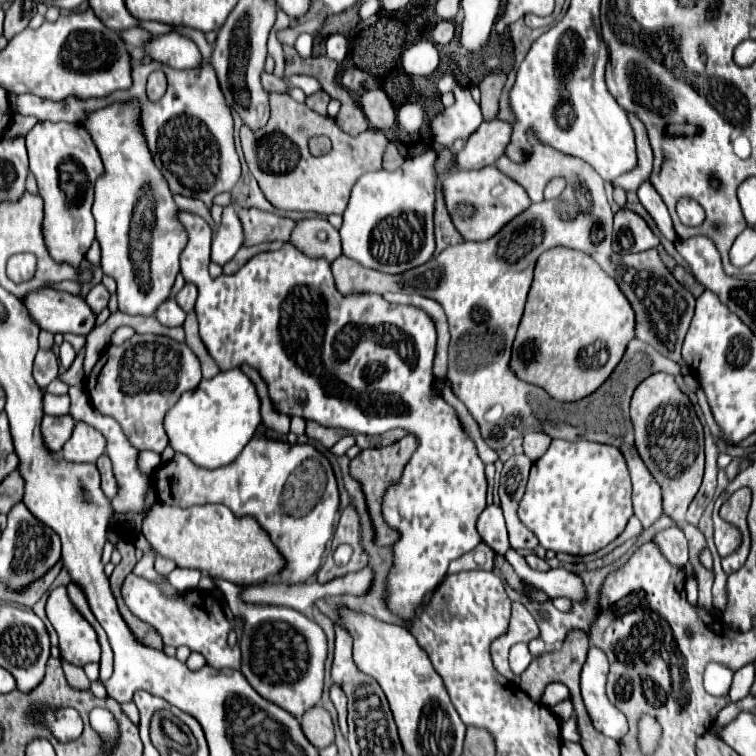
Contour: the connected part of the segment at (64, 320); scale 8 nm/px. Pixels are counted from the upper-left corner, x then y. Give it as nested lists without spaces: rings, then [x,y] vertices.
[[[42,288],[24,298],[34,322],[48,332],[72,332],[86,336],[96,326],[96,312],[86,304],[84,298]]]

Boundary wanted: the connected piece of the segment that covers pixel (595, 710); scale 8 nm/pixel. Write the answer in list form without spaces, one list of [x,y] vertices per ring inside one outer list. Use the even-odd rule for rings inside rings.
[[[590,646],[588,658],[582,668],[582,698],[592,718],[592,724],[602,734],[620,740],[628,732],[628,722],[626,716],[618,708],[614,708],[606,698],[604,692],[606,674],[608,674],[606,654],[600,648]]]

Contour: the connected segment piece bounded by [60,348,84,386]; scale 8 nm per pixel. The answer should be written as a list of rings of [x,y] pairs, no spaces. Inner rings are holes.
[[[84,348],[76,354],[72,366],[70,366],[66,372],[60,374],[60,378],[62,378],[66,384],[74,386],[74,384],[80,384],[80,382],[82,382],[82,380],[80,380],[80,378],[84,376],[84,372],[82,372],[82,360],[84,360]]]

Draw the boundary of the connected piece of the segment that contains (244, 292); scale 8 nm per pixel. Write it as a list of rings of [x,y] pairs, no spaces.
[[[178,210],[178,218],[182,220],[182,226],[188,232],[188,244],[182,250],[180,256],[180,266],[182,266],[182,274],[186,278],[186,282],[192,282],[198,286],[198,300],[196,300],[196,314],[198,314],[198,322],[200,322],[200,336],[202,342],[206,344],[208,352],[212,354],[212,358],[218,362],[220,370],[232,370],[234,366],[240,366],[242,362],[248,362],[250,366],[254,366],[262,378],[268,382],[268,390],[270,390],[270,398],[274,402],[274,406],[288,414],[288,416],[302,416],[304,420],[314,420],[318,424],[324,426],[332,426],[332,428],[344,428],[344,430],[352,430],[358,434],[380,434],[384,430],[392,430],[392,428],[402,428],[408,434],[416,436],[418,440],[418,448],[414,452],[414,456],[410,458],[410,462],[404,468],[404,474],[400,478],[400,484],[394,488],[388,488],[384,494],[384,504],[382,504],[382,512],[386,522],[392,528],[400,530],[400,540],[394,544],[394,568],[390,574],[400,574],[398,580],[388,580],[388,606],[392,612],[396,612],[402,618],[414,618],[414,610],[416,606],[422,602],[426,592],[432,592],[438,582],[446,576],[446,568],[452,560],[456,560],[458,556],[462,556],[464,552],[470,552],[472,548],[476,548],[482,538],[478,536],[476,530],[476,520],[482,512],[482,504],[486,503],[487,480],[484,476],[484,462],[478,456],[476,444],[470,440],[470,436],[466,436],[466,430],[462,428],[462,422],[458,420],[458,414],[454,412],[454,408],[450,408],[450,404],[446,404],[446,400],[436,392],[434,386],[434,374],[432,374],[432,364],[434,364],[434,356],[436,356],[436,328],[434,328],[434,320],[430,320],[430,316],[426,316],[426,312],[422,312],[420,308],[414,306],[394,306],[390,302],[386,302],[380,294],[340,294],[336,284],[334,284],[334,276],[330,270],[330,262],[328,260],[314,260],[310,256],[306,256],[304,252],[298,252],[298,248],[294,248],[294,244],[284,242],[284,246],[276,252],[260,252],[254,258],[250,258],[236,274],[232,276],[218,276],[212,280],[208,266],[210,264],[212,230],[206,224],[204,218],[200,218],[198,214],[186,212],[186,210]]]

